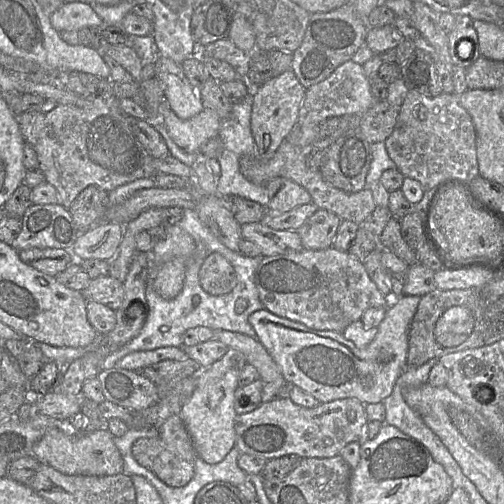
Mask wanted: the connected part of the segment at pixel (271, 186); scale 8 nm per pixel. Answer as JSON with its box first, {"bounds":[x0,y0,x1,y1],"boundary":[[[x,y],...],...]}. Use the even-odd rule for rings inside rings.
{"bounds":[266,178,312,213],"boundary":[[[273,178],[267,183],[266,188],[269,212],[285,213],[312,202],[309,193],[302,186],[287,178]]]}

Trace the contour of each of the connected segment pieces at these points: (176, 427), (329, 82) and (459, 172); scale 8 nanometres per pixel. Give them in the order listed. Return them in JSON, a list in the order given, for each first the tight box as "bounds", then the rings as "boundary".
[{"bounds":[132,414,198,487],"boundary":[[[180,414],[172,415],[158,425],[156,436],[137,439],[132,446],[132,454],[141,466],[171,487],[183,487],[192,479],[198,457]]]},{"bounds":[297,59,374,127],"boundary":[[[349,59],[335,68],[327,78],[306,89],[297,124],[302,127],[316,126],[330,117],[364,114],[374,103],[370,82],[364,74],[362,65]]]},{"bounds":[384,90,479,191],"boundary":[[[408,90],[398,109],[391,134],[384,140],[386,151],[403,177],[417,180],[424,191],[429,191],[442,179],[471,181],[479,175],[476,155],[476,131],[471,116],[459,102],[459,95],[442,92],[428,96]]]}]

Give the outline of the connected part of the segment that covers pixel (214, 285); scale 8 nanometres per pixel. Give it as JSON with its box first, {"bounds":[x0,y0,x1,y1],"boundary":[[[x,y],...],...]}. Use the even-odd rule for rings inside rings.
{"bounds":[199,252,237,296],"boundary":[[[217,252],[206,257],[199,271],[199,282],[205,292],[213,296],[230,293],[237,283],[231,263]]]}

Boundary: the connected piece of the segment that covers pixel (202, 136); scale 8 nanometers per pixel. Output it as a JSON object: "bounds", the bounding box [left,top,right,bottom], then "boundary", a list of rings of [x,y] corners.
{"bounds":[158,99,222,153],"boundary":[[[165,99],[158,106],[158,119],[164,123],[172,140],[188,153],[199,153],[203,145],[219,135],[222,124],[216,111],[209,107],[190,119],[181,119]]]}

